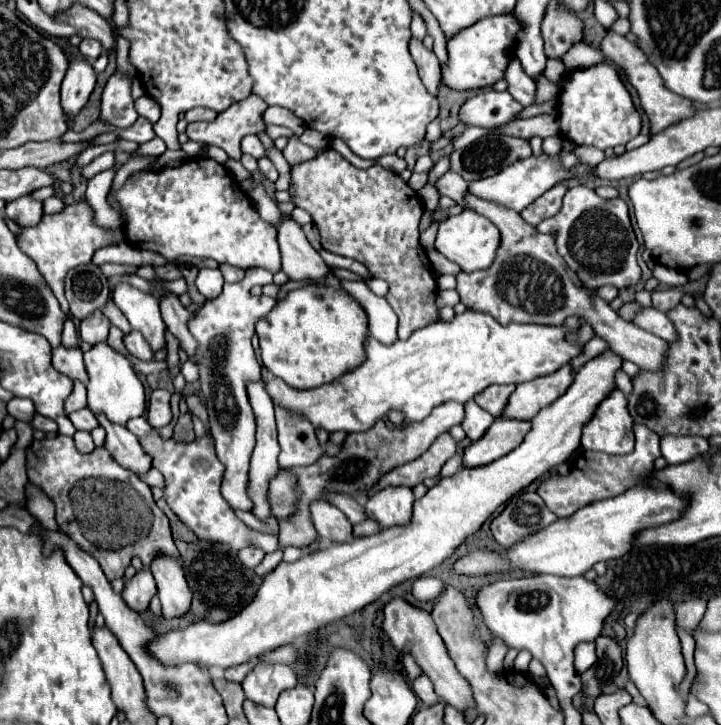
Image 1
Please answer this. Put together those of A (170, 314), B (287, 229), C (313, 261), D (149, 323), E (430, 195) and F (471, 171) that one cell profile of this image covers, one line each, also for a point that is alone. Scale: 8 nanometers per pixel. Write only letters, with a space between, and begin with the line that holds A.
A
B C
D
E
F

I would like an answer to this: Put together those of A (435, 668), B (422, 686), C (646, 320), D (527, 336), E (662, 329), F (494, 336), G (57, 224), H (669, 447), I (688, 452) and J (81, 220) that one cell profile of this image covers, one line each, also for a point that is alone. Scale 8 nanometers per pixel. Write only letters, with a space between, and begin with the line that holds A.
A
B
C E
D F
G J
H I

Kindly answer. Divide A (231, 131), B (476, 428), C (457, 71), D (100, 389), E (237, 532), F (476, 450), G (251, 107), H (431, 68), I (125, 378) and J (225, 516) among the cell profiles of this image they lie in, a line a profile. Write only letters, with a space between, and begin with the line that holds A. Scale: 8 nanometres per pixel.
A G
B
C
D I
E J
F
H

